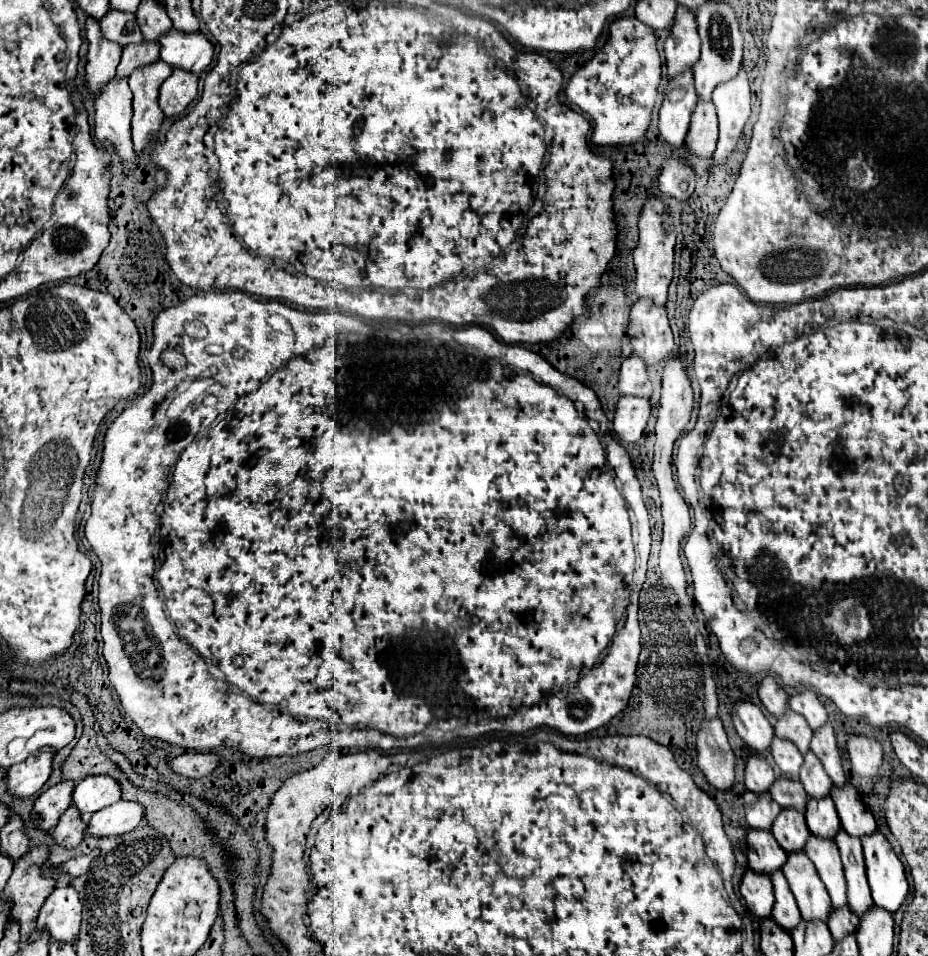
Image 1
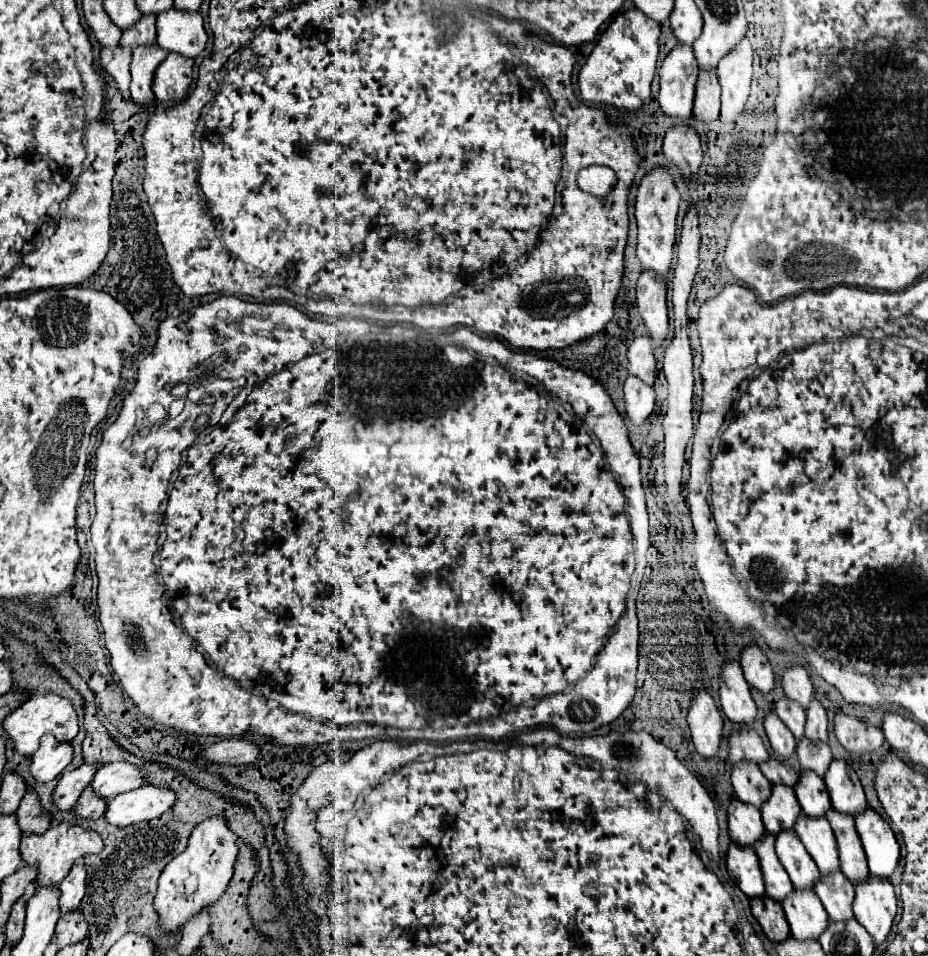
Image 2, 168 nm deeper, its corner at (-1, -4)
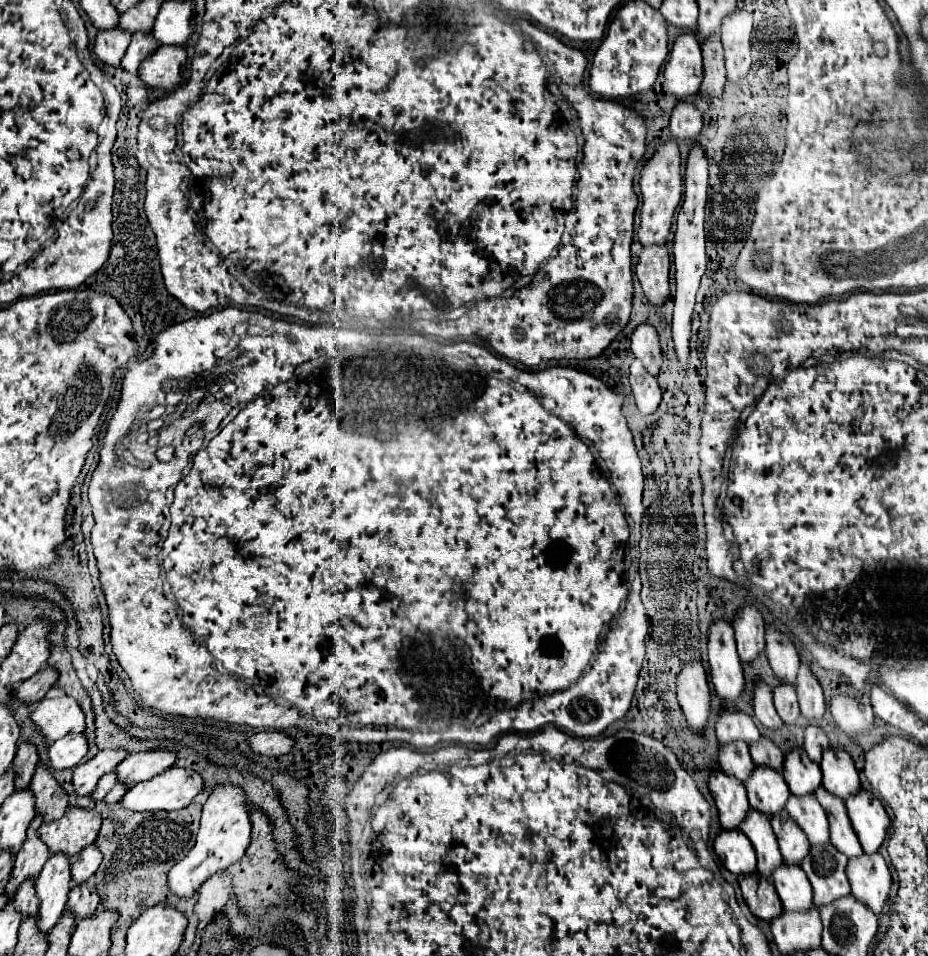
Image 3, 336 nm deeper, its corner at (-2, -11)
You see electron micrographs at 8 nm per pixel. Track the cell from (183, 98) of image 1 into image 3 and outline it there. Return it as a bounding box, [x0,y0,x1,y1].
[140,46,186,90]

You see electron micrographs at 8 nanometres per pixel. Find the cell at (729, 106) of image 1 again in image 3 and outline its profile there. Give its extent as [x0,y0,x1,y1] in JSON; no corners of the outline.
[722,12,752,84]

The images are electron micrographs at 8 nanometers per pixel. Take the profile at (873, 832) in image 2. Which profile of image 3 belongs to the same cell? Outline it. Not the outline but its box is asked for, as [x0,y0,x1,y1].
[846,790,892,852]

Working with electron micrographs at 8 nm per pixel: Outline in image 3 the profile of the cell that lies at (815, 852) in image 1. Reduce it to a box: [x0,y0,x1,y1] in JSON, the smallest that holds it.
[786,796,830,846]

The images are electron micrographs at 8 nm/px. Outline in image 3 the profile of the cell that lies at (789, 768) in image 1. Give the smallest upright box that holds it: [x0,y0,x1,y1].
[754,684,782,730]

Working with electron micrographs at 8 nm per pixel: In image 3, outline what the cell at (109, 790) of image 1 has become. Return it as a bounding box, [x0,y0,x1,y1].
[116,750,176,788]

